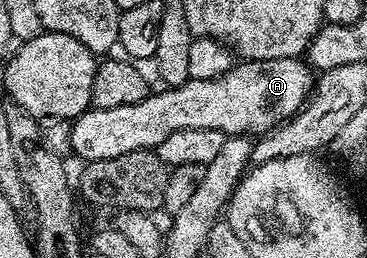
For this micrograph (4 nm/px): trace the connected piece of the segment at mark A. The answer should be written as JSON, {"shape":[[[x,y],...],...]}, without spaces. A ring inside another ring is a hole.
{"shape":[[[287,57],[277,61],[241,60],[218,77],[191,78],[181,85],[161,88],[161,93],[149,92],[148,97],[142,99],[142,103],[130,103],[130,107],[90,107],[72,121],[72,153],[84,157],[85,162],[114,159],[114,155],[126,155],[126,151],[155,150],[162,143],[162,139],[174,135],[174,131],[187,129],[217,129],[226,135],[263,135],[277,125],[283,125],[303,109],[313,84],[313,70],[307,60],[300,57]]]}

